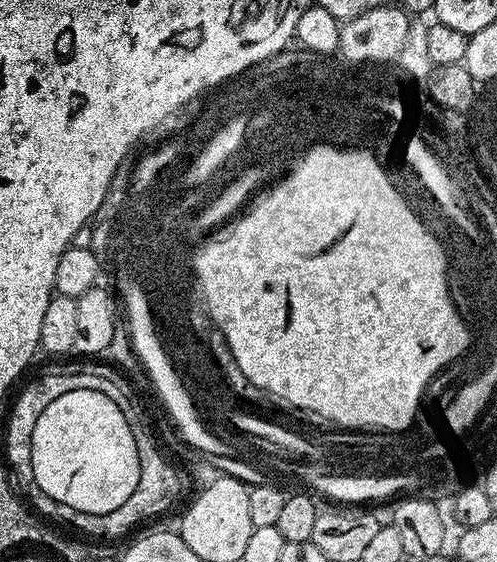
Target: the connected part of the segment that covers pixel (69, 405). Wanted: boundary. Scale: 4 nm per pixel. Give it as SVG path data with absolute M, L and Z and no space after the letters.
M78 391L78 395L58 399L58 403L54 403L54 407L42 415L38 431L34 431L34 471L38 471L38 484L42 483L42 487L54 495L54 499L74 503L74 507L82 507L82 511L110 511L110 507L118 507L118 503L130 495L134 479L140 478L138 446L125 415L118 415L118 411L114 411L114 406L102 395Z

